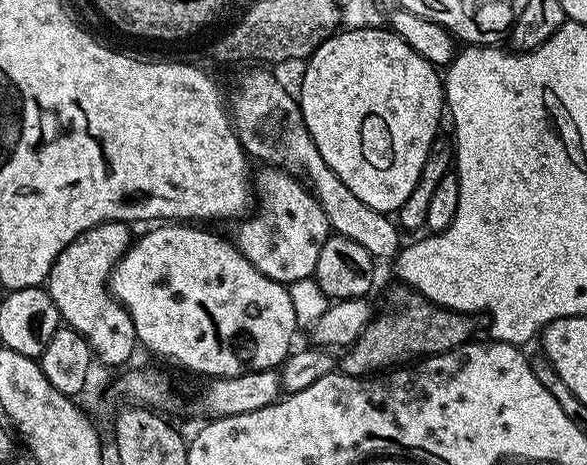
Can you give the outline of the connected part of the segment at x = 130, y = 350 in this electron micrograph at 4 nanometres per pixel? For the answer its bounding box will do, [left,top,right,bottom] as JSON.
[47,222,139,364]

